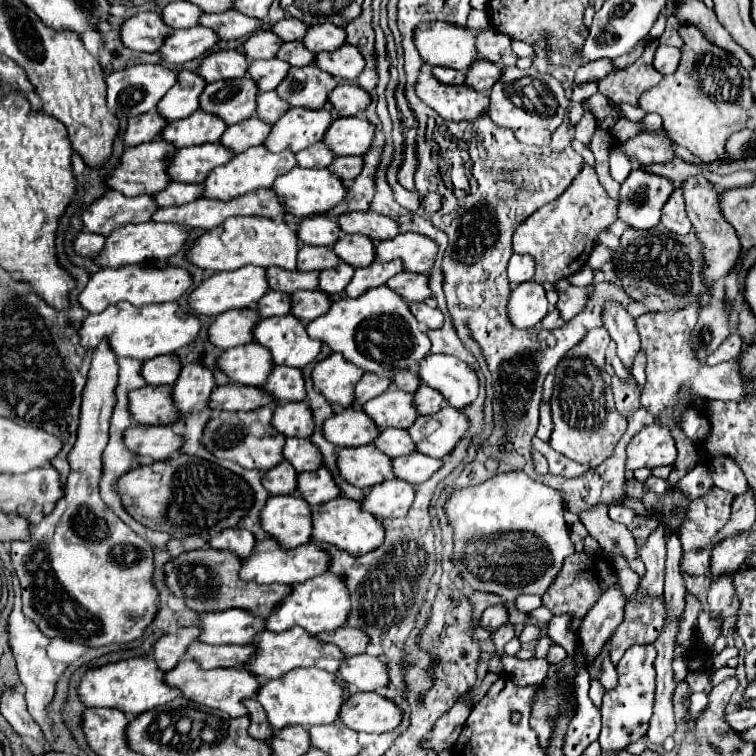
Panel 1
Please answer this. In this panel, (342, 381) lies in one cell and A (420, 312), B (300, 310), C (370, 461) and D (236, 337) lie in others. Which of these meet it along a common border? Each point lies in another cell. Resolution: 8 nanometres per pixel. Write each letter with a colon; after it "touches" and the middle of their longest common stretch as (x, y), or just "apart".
A: apart
B: apart
C: apart
D: apart

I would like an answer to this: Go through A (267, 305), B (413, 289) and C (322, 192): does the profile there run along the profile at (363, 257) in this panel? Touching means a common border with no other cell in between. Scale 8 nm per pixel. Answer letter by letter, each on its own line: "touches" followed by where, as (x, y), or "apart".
A: apart
B: apart
C: apart

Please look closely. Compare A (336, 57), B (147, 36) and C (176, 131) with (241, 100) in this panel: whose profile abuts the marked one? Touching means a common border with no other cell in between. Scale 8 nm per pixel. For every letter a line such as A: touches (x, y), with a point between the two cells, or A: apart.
A: apart
B: apart
C: touches (214, 115)

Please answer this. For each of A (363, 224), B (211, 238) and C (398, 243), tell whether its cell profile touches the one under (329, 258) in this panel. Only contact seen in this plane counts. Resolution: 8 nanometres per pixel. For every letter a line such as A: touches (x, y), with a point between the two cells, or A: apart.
A: apart
B: touches (296, 257)
C: apart

